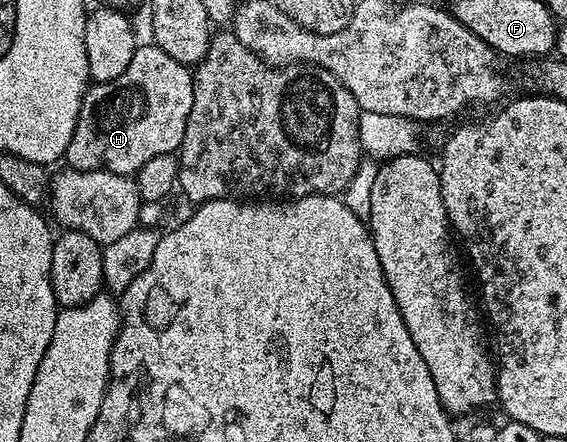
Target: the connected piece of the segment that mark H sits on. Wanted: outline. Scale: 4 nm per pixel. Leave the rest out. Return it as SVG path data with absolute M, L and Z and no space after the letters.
M152 42L142 43L136 50L135 54L131 58L130 64L127 66L127 70L123 70L123 74L119 74L119 78L115 78L111 82L103 82L102 84L94 83L92 87L88 89L81 103L81 109L79 110L79 118L77 119L77 125L75 126L75 134L71 134L71 142L67 146L63 160L68 167L78 168L80 172L114 172L120 176L132 177L141 167L147 162L151 162L151 158L156 156L168 156L176 153L181 147L183 142L183 134L185 133L185 127L187 126L187 118L191 114L191 102L193 101L193 72L190 71L186 65L175 62L175 58L171 58L171 54L167 54L158 48L156 44Z

